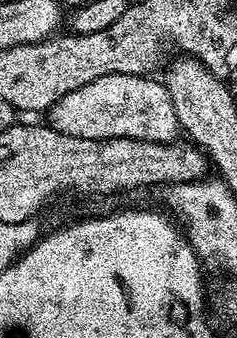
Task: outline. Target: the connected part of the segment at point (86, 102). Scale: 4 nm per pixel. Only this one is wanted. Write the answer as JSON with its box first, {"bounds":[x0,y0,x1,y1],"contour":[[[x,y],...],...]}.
{"bounds":[46,74,182,142],"contour":[[[119,74],[118,76],[102,76],[102,80],[94,80],[74,92],[66,92],[62,100],[52,105],[47,111],[46,122],[52,129],[66,136],[78,136],[86,140],[106,140],[107,138],[129,138],[130,140],[146,140],[147,142],[174,142],[181,137],[182,131],[178,116],[174,112],[174,104],[170,104],[170,94],[163,81],[143,74]]]}

